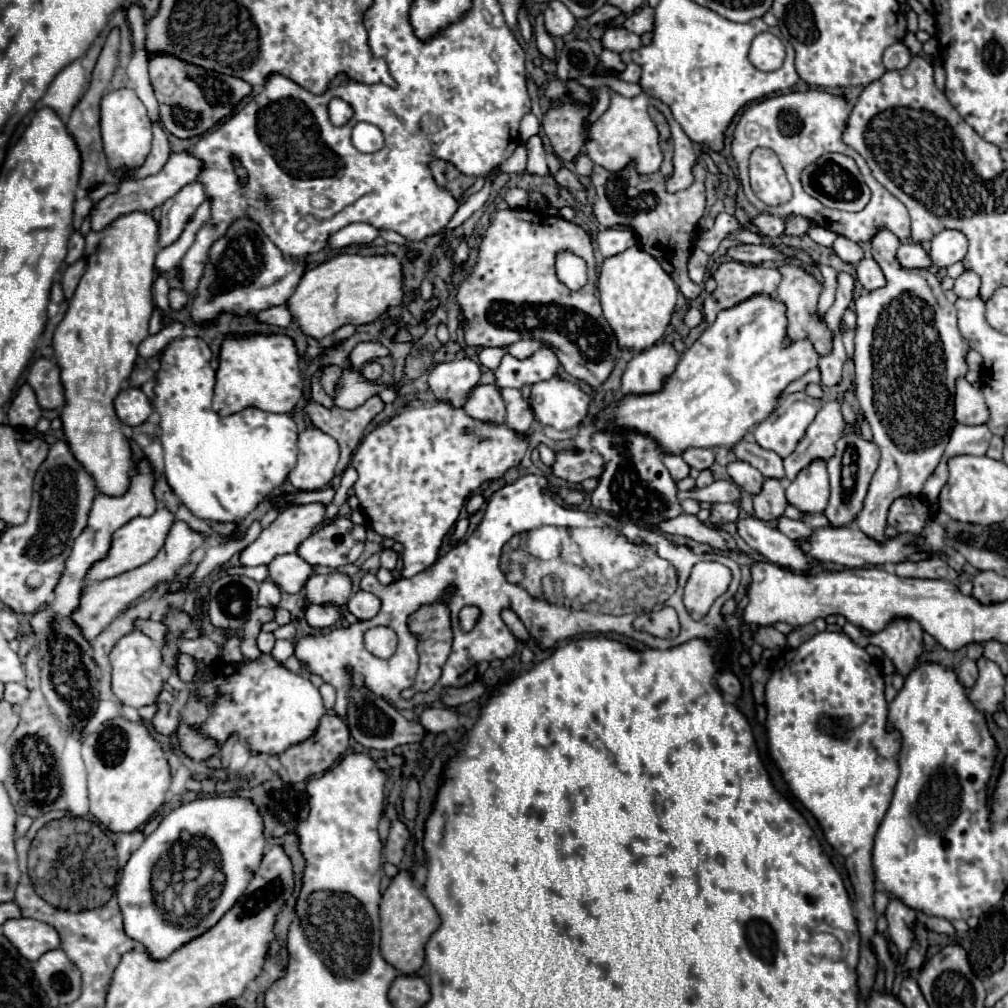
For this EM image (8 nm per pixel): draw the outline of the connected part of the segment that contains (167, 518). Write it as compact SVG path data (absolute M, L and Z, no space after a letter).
M158 506L158 510L148 516L148 518L134 518L130 520L126 526L122 526L120 530L114 532L114 540L112 540L112 548L108 552L108 556L100 562L96 562L90 570L88 570L88 584L94 584L94 582L102 582L106 578L112 578L112 576L118 576L122 572L128 572L128 570L134 570L146 562L150 562L158 550L164 546L166 542L166 536L170 532L174 524L174 514L164 508L164 506Z

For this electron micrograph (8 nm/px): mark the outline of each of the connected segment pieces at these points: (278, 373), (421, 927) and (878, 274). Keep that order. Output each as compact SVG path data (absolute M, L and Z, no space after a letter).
M284 334L224 336L220 344L220 366L216 372L216 394L212 408L220 416L230 416L248 406L288 414L300 402L304 382L300 376L300 356L292 338Z
M400 870L392 880L380 900L380 922L382 922L382 956L400 974L414 974L424 964L424 946L428 938L440 926L440 918L428 900L428 896L416 888L414 878L408 870Z
M862 258L858 264L856 264L856 276L858 276L858 282L868 290L878 290L882 286L886 286L886 278L878 266L878 262L874 258Z

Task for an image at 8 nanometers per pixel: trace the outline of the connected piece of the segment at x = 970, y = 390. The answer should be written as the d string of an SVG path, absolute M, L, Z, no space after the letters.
M958 378L956 396L954 396L954 416L960 424L986 424L990 418L984 396L974 388L966 378Z

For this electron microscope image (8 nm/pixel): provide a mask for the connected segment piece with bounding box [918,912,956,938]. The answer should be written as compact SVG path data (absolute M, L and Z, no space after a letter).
M918 912L918 920L920 920L922 924L926 924L930 930L934 930L934 932L942 932L942 934L948 934L950 938L954 938L954 934L956 934L952 922L946 920L946 918L936 918L936 916L928 916L928 914L924 914L924 912Z

